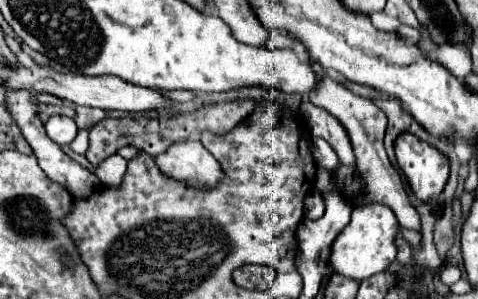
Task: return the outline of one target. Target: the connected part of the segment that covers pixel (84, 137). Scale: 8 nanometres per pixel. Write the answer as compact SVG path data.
M90 127L79 130L76 138L70 144L70 148L74 152L84 154L84 151L88 149L88 131L90 131Z

